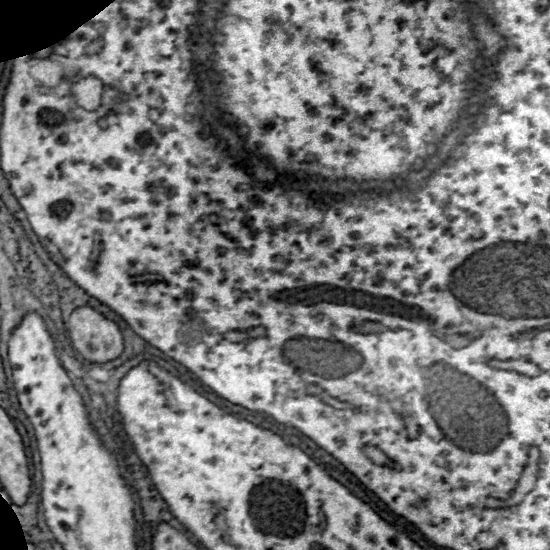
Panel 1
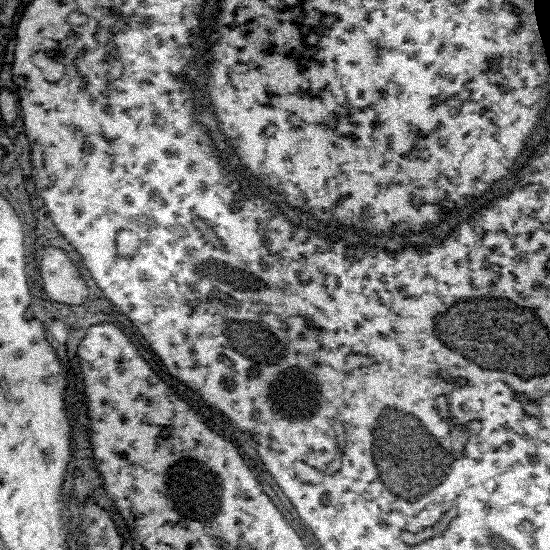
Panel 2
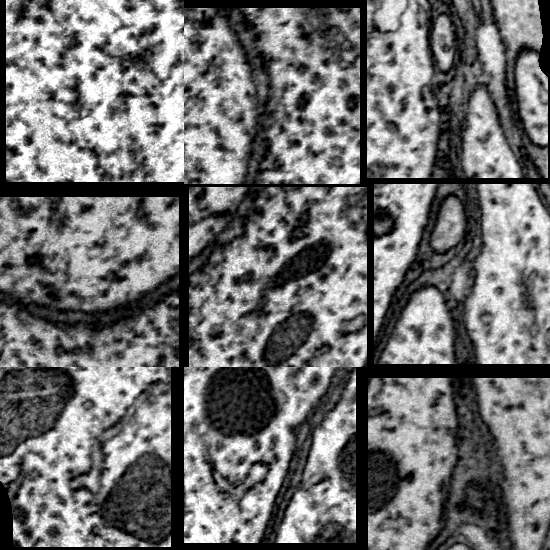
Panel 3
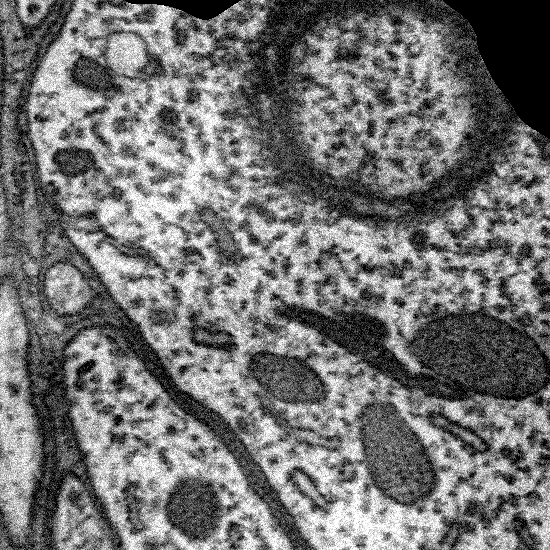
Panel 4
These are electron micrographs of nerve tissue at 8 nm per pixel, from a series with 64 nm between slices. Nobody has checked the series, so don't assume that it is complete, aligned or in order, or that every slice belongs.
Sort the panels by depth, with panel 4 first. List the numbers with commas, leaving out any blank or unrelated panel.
4, 1, 2, 3

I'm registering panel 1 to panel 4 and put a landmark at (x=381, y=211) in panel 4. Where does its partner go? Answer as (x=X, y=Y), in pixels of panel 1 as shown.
(x=375, y=171)

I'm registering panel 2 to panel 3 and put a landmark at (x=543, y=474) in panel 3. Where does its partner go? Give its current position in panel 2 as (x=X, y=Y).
(x=32, y=533)

